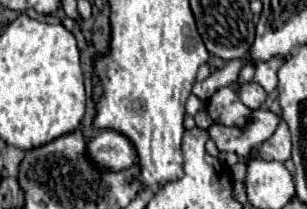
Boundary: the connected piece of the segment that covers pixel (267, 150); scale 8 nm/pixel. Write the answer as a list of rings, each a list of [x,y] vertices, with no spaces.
[[[281,122],[275,134],[259,146],[259,156],[263,160],[277,160],[277,162],[285,162],[291,158],[291,132],[287,128],[287,122]]]

